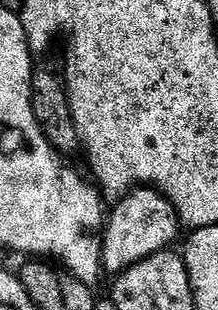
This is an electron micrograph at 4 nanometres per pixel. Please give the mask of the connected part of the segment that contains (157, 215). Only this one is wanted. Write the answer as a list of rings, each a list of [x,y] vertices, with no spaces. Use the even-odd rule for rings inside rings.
[[[136,186],[123,198],[124,200],[116,206],[115,213],[112,216],[110,213],[103,233],[103,270],[107,274],[126,273],[136,264],[148,260],[150,256],[156,256],[159,252],[170,249],[171,243],[179,236],[180,209],[178,207],[175,209],[158,187]]]

